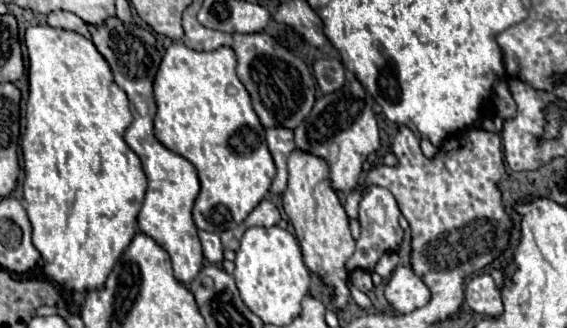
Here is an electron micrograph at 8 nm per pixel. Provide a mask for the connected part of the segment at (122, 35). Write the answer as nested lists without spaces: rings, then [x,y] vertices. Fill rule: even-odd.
[[[118,16],[108,18],[100,26],[88,24],[88,32],[92,36],[94,46],[104,56],[104,60],[110,64],[114,82],[128,94],[130,100],[130,112],[134,116],[134,122],[126,128],[124,140],[130,146],[132,152],[142,160],[144,174],[148,178],[148,190],[142,204],[142,210],[138,212],[138,228],[152,236],[172,258],[174,276],[188,284],[192,282],[202,264],[202,246],[198,240],[198,228],[192,220],[192,208],[194,200],[200,194],[200,180],[196,168],[182,156],[170,152],[164,144],[160,144],[154,136],[154,116],[156,116],[156,100],[154,100],[154,78],[158,72],[158,66],[162,62],[162,54],[156,48],[156,36],[142,26],[136,24],[124,24]]]

